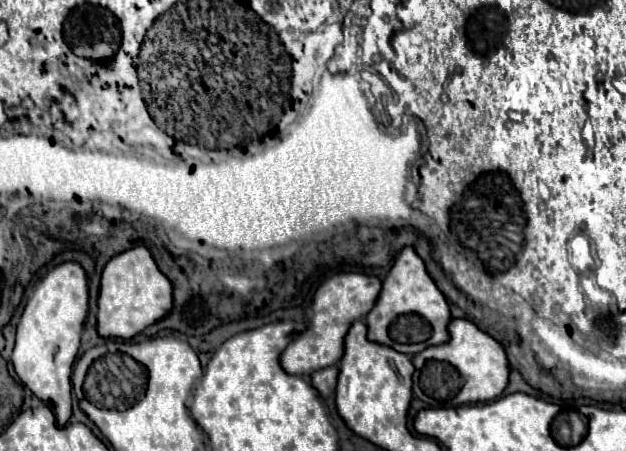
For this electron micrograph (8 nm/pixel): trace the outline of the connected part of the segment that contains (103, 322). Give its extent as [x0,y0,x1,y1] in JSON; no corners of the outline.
[97,246,171,338]

